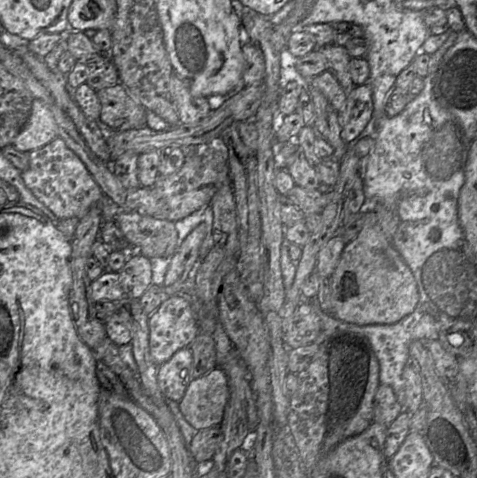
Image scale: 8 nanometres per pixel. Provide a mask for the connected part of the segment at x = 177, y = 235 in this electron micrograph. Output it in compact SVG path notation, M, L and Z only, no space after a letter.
M120 210L114 217L128 244L146 258L171 257L177 245L198 224L204 214L196 211L192 215L176 221L159 220L132 211Z

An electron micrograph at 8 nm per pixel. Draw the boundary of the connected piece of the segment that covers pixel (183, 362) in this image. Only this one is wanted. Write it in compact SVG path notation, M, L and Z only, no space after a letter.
M190 347L178 350L168 361L159 365L157 383L166 401L179 402L185 394L191 378L193 355Z

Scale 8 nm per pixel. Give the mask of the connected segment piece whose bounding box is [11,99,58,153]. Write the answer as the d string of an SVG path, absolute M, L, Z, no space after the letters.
M33 99L29 118L11 146L19 152L39 149L58 137L58 128L50 109L39 99Z

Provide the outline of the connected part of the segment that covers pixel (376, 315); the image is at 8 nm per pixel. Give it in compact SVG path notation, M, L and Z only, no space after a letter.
M372 210L357 237L345 245L330 285L332 314L357 325L396 323L409 315L419 301L411 269L383 233Z

